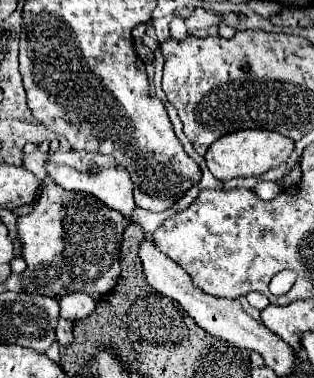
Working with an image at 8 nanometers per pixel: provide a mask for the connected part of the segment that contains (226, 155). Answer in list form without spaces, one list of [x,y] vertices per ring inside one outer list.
[[[244,129],[244,131],[234,131],[230,135],[220,137],[204,155],[206,165],[210,173],[220,179],[228,181],[234,177],[252,177],[252,175],[262,175],[272,167],[278,167],[286,163],[284,159],[290,157],[294,147],[294,141],[268,129]]]

